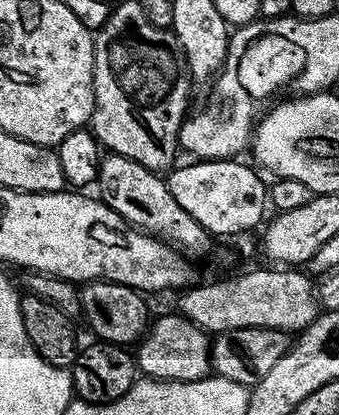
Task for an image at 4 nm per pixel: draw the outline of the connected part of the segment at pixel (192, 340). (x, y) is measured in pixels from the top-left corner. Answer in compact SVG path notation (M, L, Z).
M176 311L165 313L150 324L135 349L138 370L155 381L201 381L210 376L210 334L204 333L195 323Z

